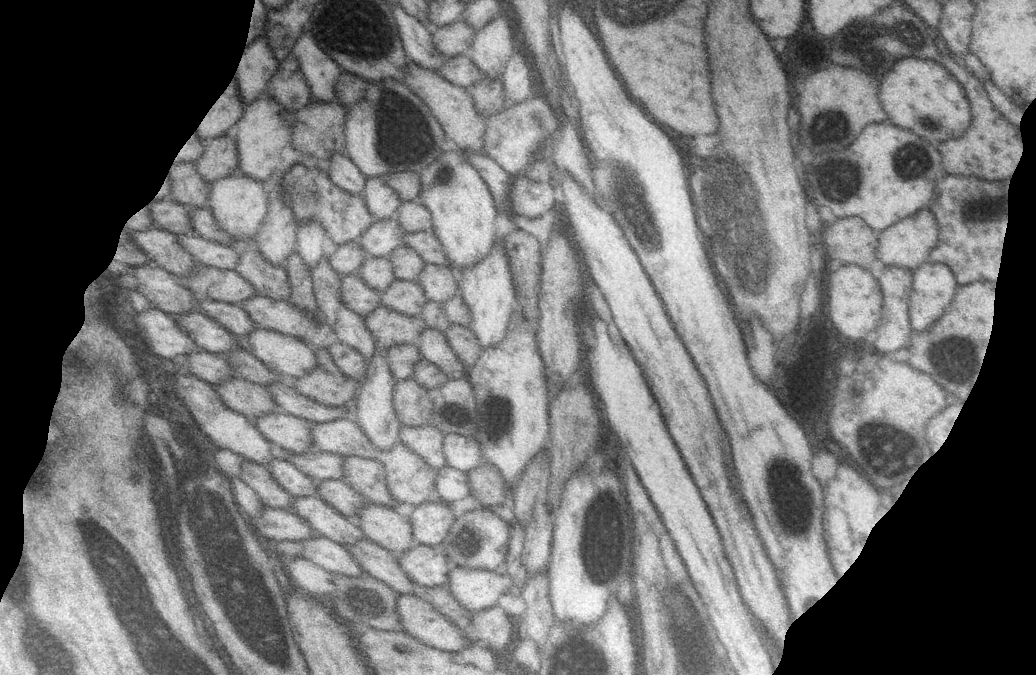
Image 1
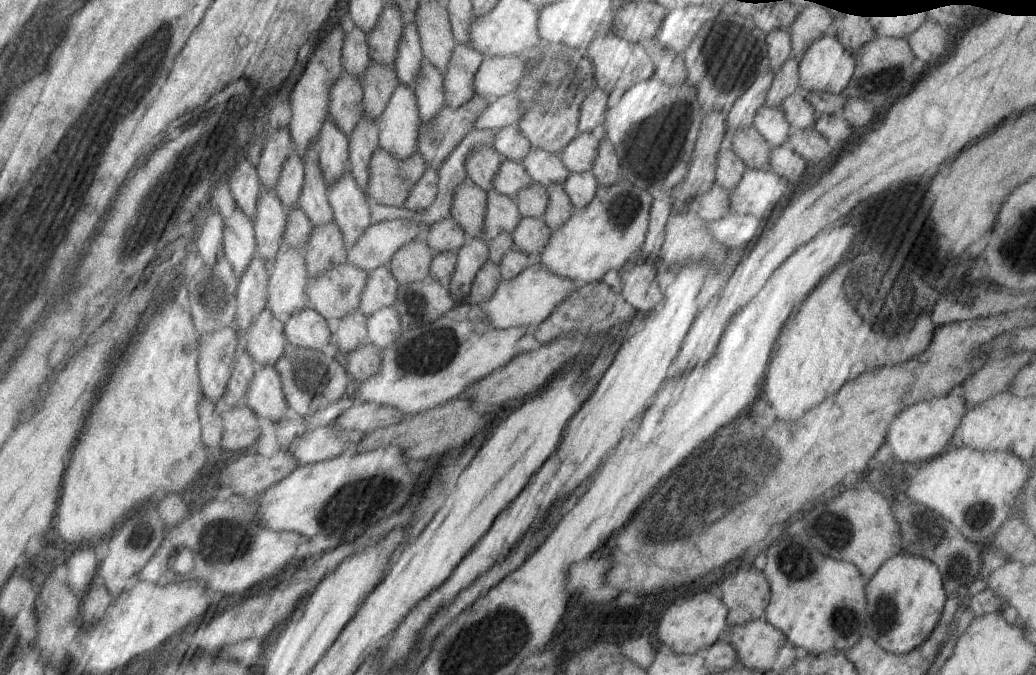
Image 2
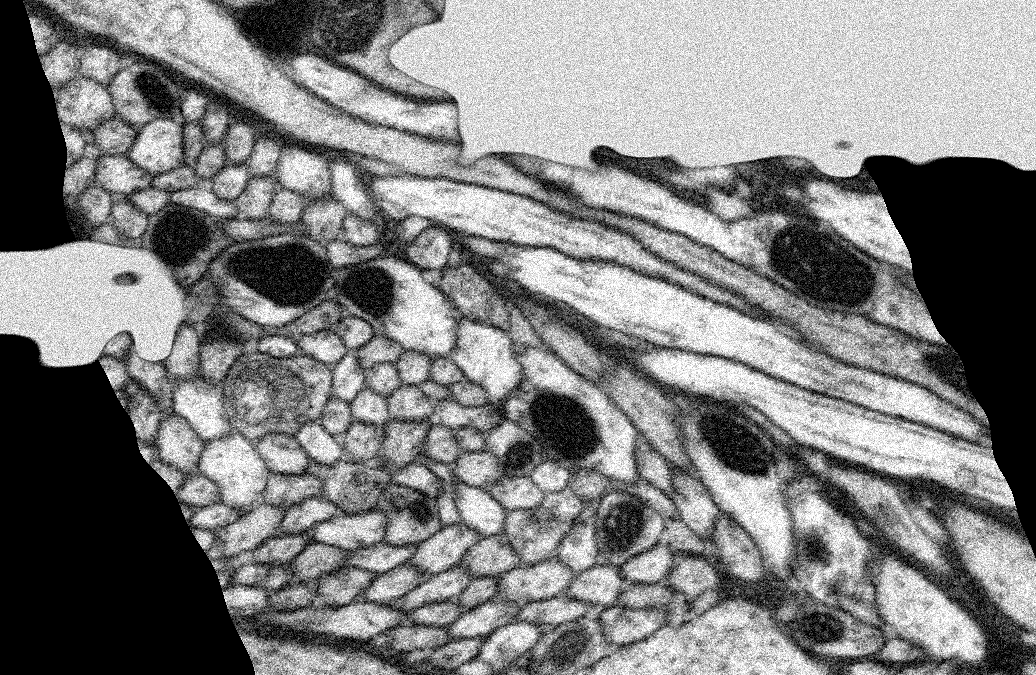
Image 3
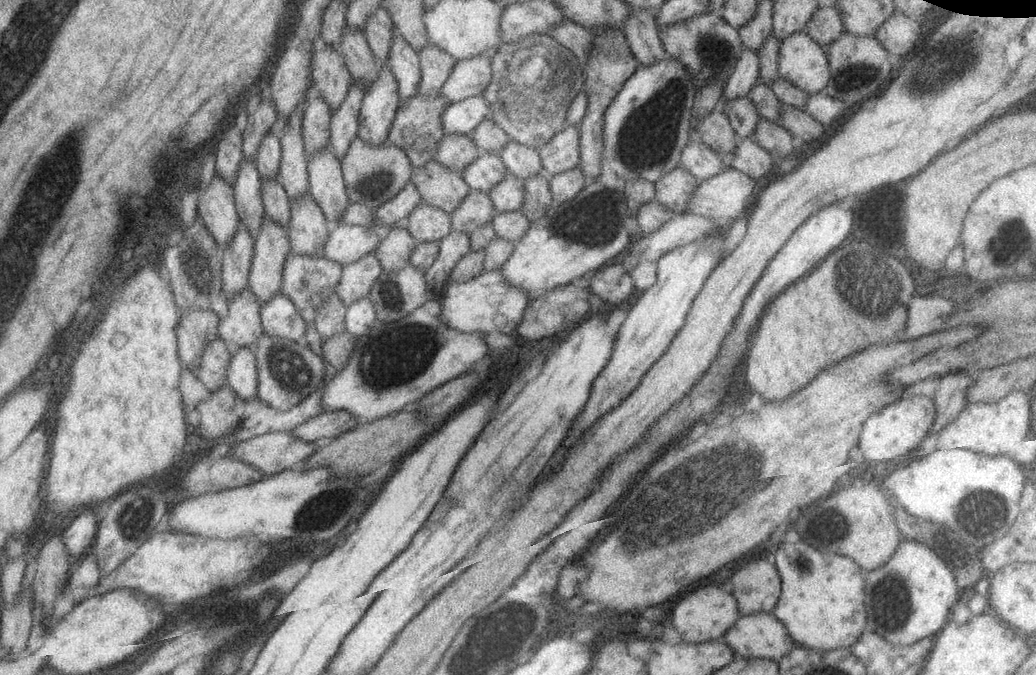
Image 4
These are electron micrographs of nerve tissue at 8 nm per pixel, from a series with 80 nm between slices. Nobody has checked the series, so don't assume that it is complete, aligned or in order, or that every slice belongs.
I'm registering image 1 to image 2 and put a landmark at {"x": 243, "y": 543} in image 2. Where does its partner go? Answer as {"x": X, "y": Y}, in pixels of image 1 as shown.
{"x": 589, "y": 673}

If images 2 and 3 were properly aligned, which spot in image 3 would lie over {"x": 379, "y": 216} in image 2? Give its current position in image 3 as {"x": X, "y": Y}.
{"x": 451, "y": 509}

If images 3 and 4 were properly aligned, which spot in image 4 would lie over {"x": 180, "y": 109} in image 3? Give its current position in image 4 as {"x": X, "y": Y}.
{"x": 838, "y": 98}

